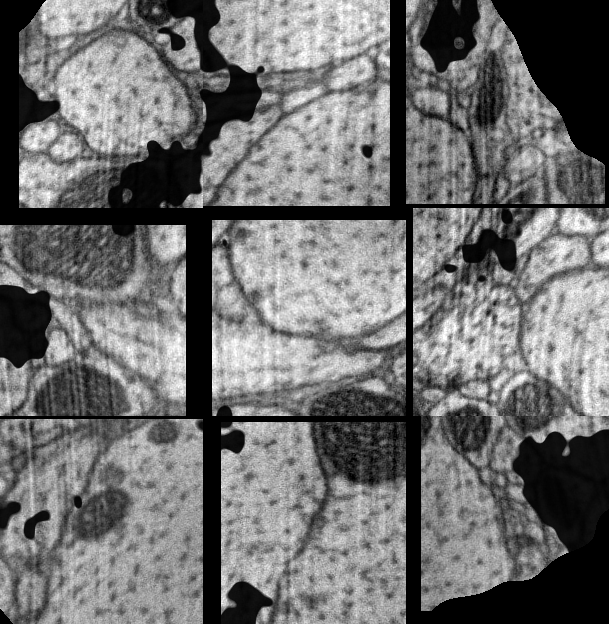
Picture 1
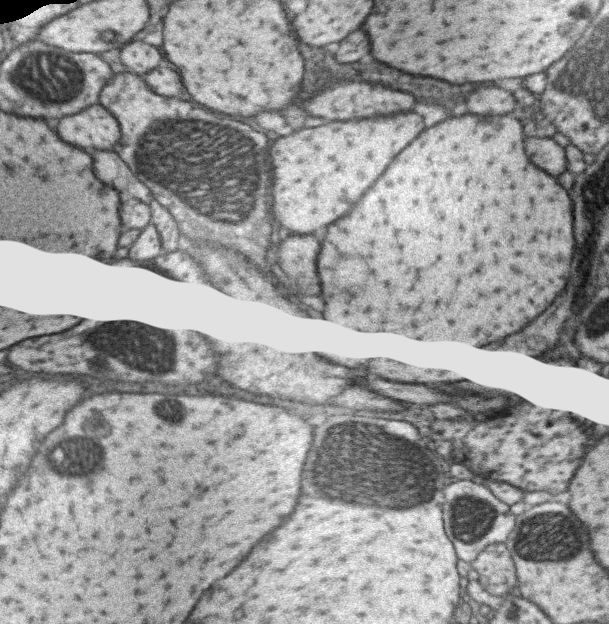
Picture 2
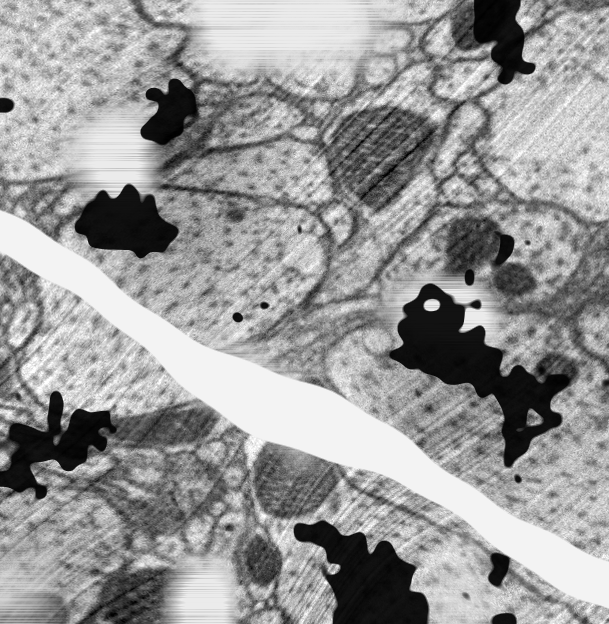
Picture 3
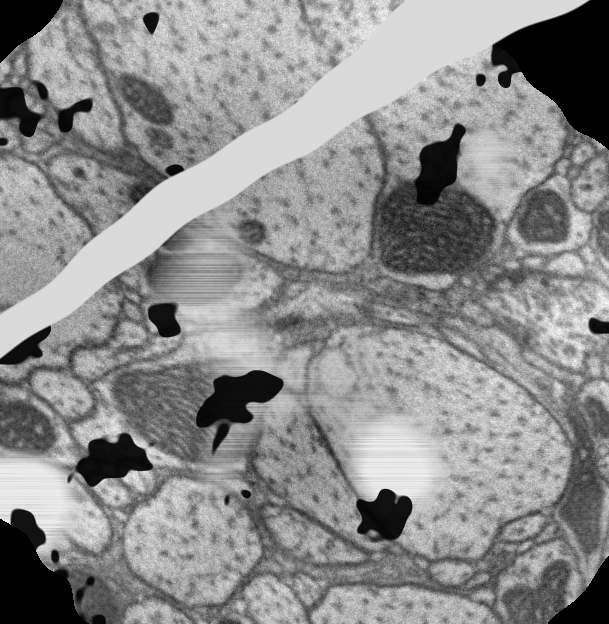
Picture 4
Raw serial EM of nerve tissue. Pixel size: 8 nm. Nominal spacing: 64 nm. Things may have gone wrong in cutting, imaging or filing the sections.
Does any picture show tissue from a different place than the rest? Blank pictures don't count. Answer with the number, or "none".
none

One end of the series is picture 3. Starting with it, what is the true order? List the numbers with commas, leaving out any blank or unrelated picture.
3, 4, 2, 1

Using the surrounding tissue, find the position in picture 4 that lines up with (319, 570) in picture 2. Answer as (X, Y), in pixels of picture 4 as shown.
(430, 106)

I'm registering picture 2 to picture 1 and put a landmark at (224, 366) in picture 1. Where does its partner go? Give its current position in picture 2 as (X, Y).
(263, 367)

